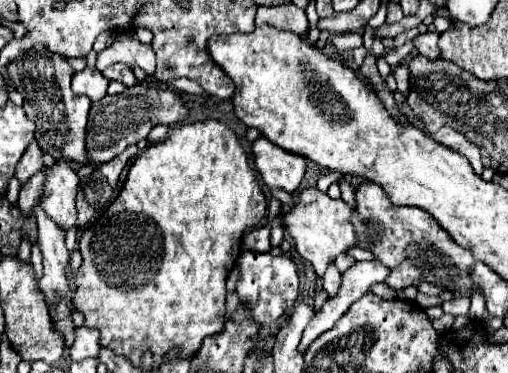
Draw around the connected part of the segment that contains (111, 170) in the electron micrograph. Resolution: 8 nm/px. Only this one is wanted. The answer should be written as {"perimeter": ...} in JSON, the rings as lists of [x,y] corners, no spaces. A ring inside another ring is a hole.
{"perimeter":[[[130,145],[126,148],[126,151],[122,151],[118,157],[114,157],[114,161],[108,161],[108,163],[100,163],[98,165],[98,171],[108,179],[108,183],[116,189],[118,187],[118,179],[120,179],[120,173],[122,169],[136,157],[138,153],[138,147],[136,145]]]}

